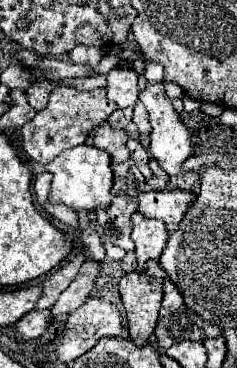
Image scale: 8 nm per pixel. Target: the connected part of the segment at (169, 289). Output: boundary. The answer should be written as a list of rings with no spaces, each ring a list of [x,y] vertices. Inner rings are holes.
[[[165,279],[163,289],[165,289],[165,297],[163,297],[163,303],[161,303],[161,309],[159,309],[159,317],[165,317],[165,315],[177,311],[183,305],[181,293],[177,291],[177,287],[169,279]]]

